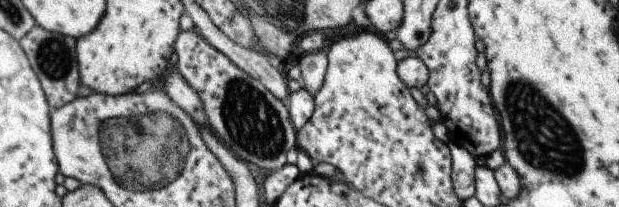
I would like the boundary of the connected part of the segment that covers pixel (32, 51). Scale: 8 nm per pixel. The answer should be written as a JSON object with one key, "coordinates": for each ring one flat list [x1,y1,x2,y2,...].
{"coordinates":[[34,23,33,27,18,42,39,80,45,101,51,111,77,98,79,81,73,38,45,31]]}

